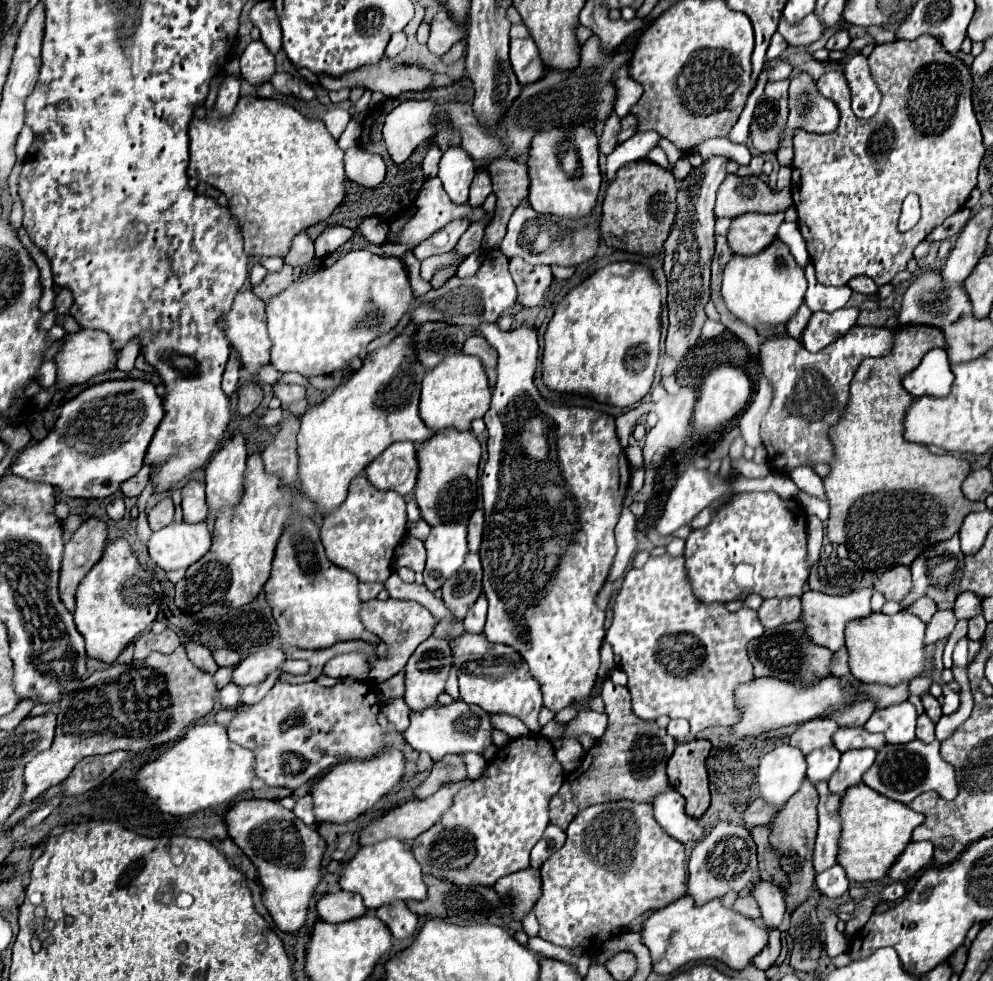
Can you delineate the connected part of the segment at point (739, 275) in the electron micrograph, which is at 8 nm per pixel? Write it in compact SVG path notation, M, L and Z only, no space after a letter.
M775 240L755 256L733 256L723 274L721 296L735 318L757 330L759 326L787 324L799 310L799 304L803 304L805 290L807 280L803 268L795 262L789 248L781 240Z

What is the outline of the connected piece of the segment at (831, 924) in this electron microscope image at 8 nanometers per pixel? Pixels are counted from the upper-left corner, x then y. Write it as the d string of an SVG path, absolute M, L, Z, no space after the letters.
M831 912L831 914L827 916L827 920L823 922L823 928L825 928L825 932L827 932L825 952L827 952L829 958L835 958L835 956L839 956L839 954L845 952L845 936L835 930L835 924L837 924L837 914Z

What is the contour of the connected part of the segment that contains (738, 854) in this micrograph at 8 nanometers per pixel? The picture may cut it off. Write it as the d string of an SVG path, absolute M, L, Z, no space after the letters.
M719 822L703 840L697 842L697 846L691 852L687 870L689 870L687 894L693 896L697 906L713 898L723 898L729 890L737 890L737 892L745 890L747 884L757 874L755 842L749 830L741 824Z

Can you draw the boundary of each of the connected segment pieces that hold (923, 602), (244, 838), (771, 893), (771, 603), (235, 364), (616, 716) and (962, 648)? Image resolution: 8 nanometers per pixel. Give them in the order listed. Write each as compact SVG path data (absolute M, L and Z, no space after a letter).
M922 597L918 601L916 601L911 607L905 608L903 612L908 612L915 614L923 622L929 622L932 616L937 611L937 605L934 600L929 600L929 597Z
M243 800L235 804L225 818L229 836L259 870L263 904L277 928L287 934L297 934L307 920L309 900L321 882L321 862L327 846L323 836L303 824L291 810L283 808L279 800Z
M759 880L759 884L755 884L753 888L753 896L761 906L761 926L767 930L779 928L785 916L789 914L783 892L775 884Z
M797 596L791 598L771 598L765 600L763 606L759 608L759 620L763 622L765 628L777 628L783 622L793 622L795 618L801 616L801 600Z
M231 358L227 362L227 368L225 368L225 374L223 374L223 392L227 396L231 396L235 390L237 390L237 380L239 380L239 360L237 358Z
M609 678L602 684L601 698L605 702L605 714L609 718L605 734L585 754L581 766L567 776L561 790L551 798L551 824L567 830L571 820L587 806L631 800L651 802L655 796L667 792L669 780L665 766L675 750L675 738L659 728L655 722L639 720L631 712L631 696L625 686L615 686Z
M961 638L953 650L953 662L957 668L969 666L969 650L967 650L967 638Z

